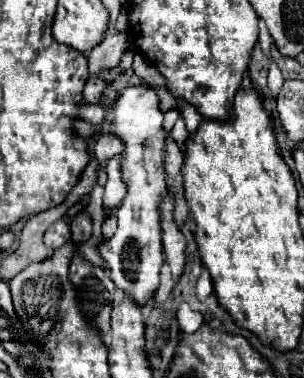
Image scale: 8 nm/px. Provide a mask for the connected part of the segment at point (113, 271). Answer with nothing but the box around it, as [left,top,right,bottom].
[98,86,166,306]

